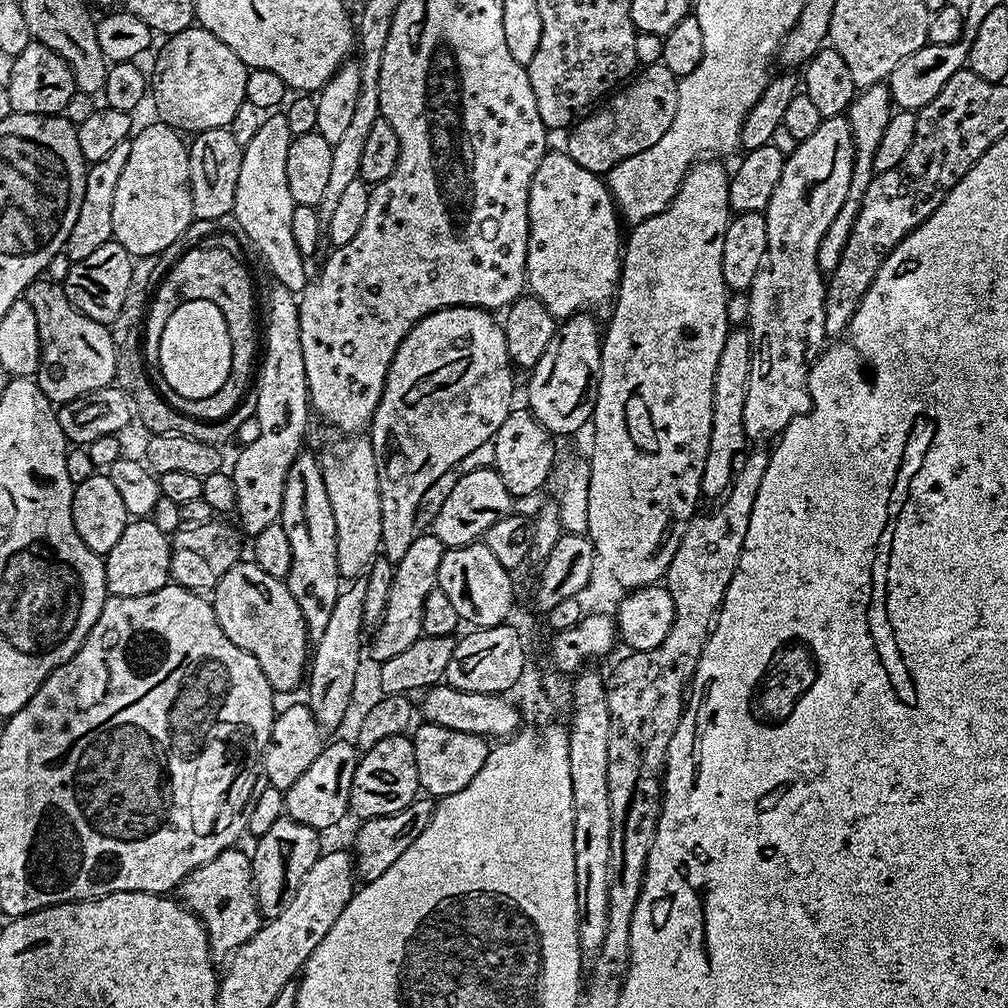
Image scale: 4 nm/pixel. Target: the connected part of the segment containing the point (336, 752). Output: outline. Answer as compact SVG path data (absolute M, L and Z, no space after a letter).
M336 740L325 743L323 750L306 769L306 774L294 782L284 793L284 810L294 822L302 822L317 830L332 828L345 815L349 815L350 786L354 782L354 770L358 759L355 743Z

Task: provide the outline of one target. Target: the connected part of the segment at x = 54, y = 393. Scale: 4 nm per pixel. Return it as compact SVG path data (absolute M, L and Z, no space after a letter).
M47 278L35 280L28 288L26 299L38 318L40 369L34 379L49 400L62 405L67 400L109 387L115 381L116 351L109 325L84 316L66 298L63 287Z

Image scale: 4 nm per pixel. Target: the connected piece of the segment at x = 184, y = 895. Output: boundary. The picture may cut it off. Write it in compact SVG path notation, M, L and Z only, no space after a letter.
M233 846L218 854L218 858L198 866L178 885L178 899L208 932L208 949L216 962L231 960L243 944L258 934L262 923L256 891L252 889L252 857L238 849Z

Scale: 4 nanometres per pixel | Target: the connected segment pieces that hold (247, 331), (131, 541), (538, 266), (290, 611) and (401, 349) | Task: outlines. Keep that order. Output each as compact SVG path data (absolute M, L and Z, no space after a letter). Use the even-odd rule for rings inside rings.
M253 273L244 276L244 288L236 292L236 296L220 296L220 288L216 288L216 296L212 296L214 306L222 310L222 318L226 318L226 330L230 330L230 374L210 398L202 398L204 404L200 404L200 412L196 412L193 420L221 420L238 406L238 402L249 390L254 380L254 365L258 360L258 292L254 287ZM257 312L257 320L256 320ZM252 363L253 368L252 368Z
M136 518L122 530L122 538L114 542L114 550L103 557L106 586L109 596L141 596L150 594L170 583L170 554L172 545L169 533L158 530L151 518Z
M550 150L544 155L530 182L524 274L531 295L537 296L557 321L563 322L575 312L596 310L592 308L599 304L607 305L617 295L622 267L622 232L620 236L619 223L616 201L599 175L582 169L564 150Z
M241 562L222 574L210 603L226 638L258 658L258 666L262 666L262 674L266 674L273 693L292 692L305 683L310 668L308 627L284 580L266 574L254 562Z
M454 306L426 314L426 318L419 320L410 334L402 338L390 362L382 398L372 415L370 439L378 466L382 506L380 552L393 566L406 558L406 550L416 541L415 514L426 490L446 471L459 466L470 450L489 443L514 407L514 365L508 357L501 321L492 316L495 315L491 311L470 306Z

